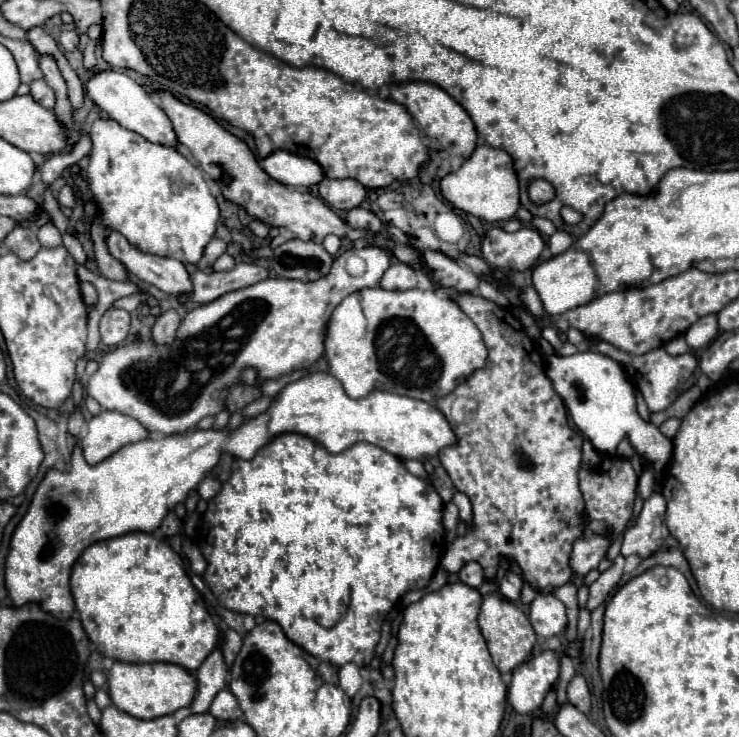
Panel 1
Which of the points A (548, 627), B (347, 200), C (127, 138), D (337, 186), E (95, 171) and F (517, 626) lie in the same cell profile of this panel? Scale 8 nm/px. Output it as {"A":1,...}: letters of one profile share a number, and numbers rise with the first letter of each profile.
{"A":1,"B":2,"C":3,"D":2,"E":3,"F":4}

